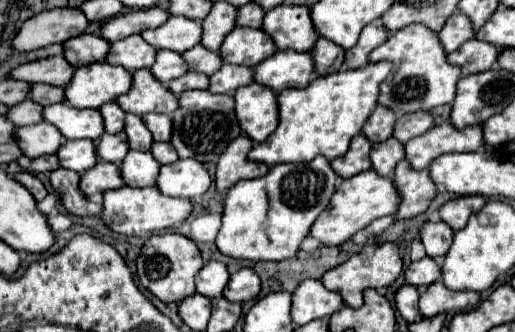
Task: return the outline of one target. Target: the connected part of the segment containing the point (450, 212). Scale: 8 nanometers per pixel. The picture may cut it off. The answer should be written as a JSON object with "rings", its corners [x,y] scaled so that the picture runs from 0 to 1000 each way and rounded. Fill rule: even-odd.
{"rings":[[[917,587],[909,599],[878,599],[854,623],[854,654],[866,666],[882,696],[893,696],[905,684],[917,642],[932,636],[932,623],[944,617],[944,599],[932,587]]]}

